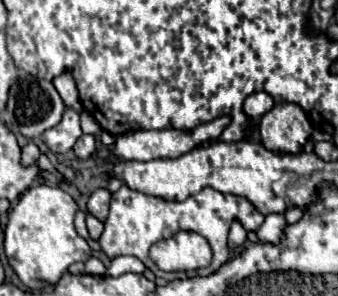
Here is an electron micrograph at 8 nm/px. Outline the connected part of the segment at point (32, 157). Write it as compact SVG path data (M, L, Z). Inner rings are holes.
M28 143L24 149L22 149L22 165L34 165L40 157L40 149L34 145L34 143Z

